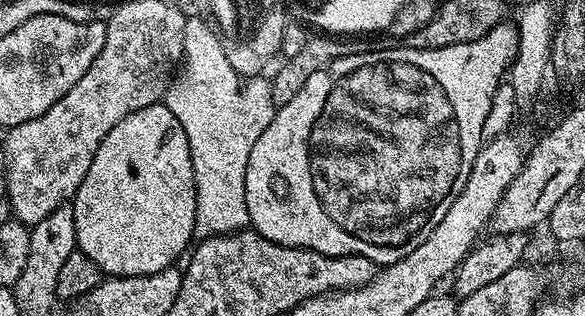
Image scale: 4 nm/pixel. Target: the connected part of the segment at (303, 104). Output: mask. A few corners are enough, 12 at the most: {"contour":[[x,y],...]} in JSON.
{"contour":[[517,26],[309,72],[250,227],[379,265],[432,237]]}

